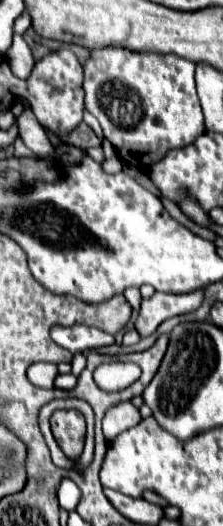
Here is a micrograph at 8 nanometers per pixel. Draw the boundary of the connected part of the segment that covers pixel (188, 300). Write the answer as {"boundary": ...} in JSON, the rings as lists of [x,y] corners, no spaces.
{"boundary":[[[195,290],[195,292],[179,294],[179,296],[155,292],[151,298],[141,302],[141,312],[135,322],[135,328],[141,336],[151,336],[157,330],[157,326],[165,322],[167,318],[195,312],[199,304],[203,302],[203,298],[205,298],[203,290]]]}

